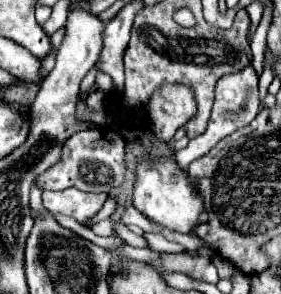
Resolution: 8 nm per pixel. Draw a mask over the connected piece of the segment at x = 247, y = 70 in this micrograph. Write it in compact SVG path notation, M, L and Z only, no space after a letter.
M251 64L245 66L243 70L235 72L235 74L225 74L223 78L217 80L217 86L215 86L215 104L213 104L213 112L211 112L209 126L207 126L205 134L193 138L187 148L175 152L175 160L177 160L177 164L181 166L183 172L187 170L187 166L193 160L201 158L201 154L207 154L209 148L213 148L221 138L225 138L227 134L233 134L235 130L247 126L257 116L257 112L259 112L257 110L257 106L259 106L257 84L259 84L259 74L255 72L255 68Z

